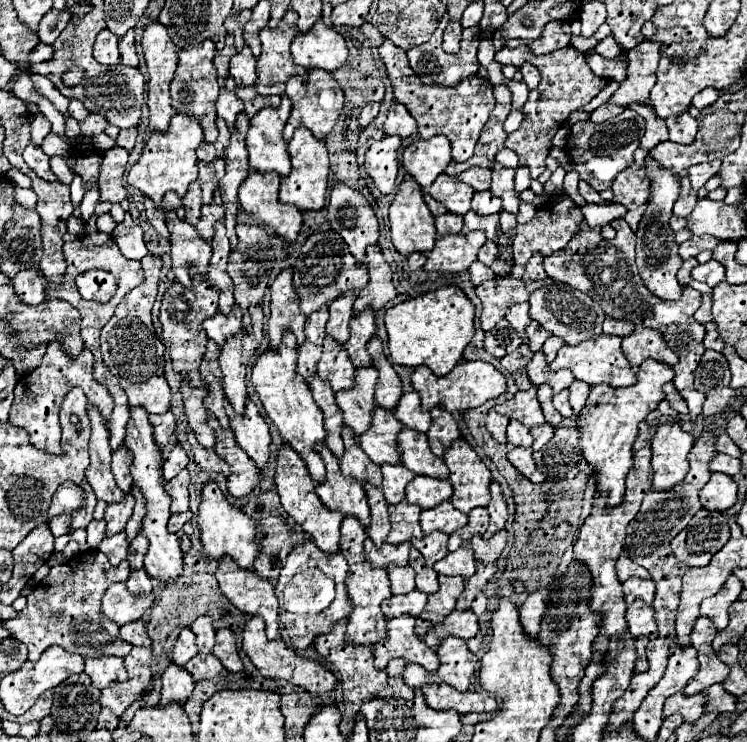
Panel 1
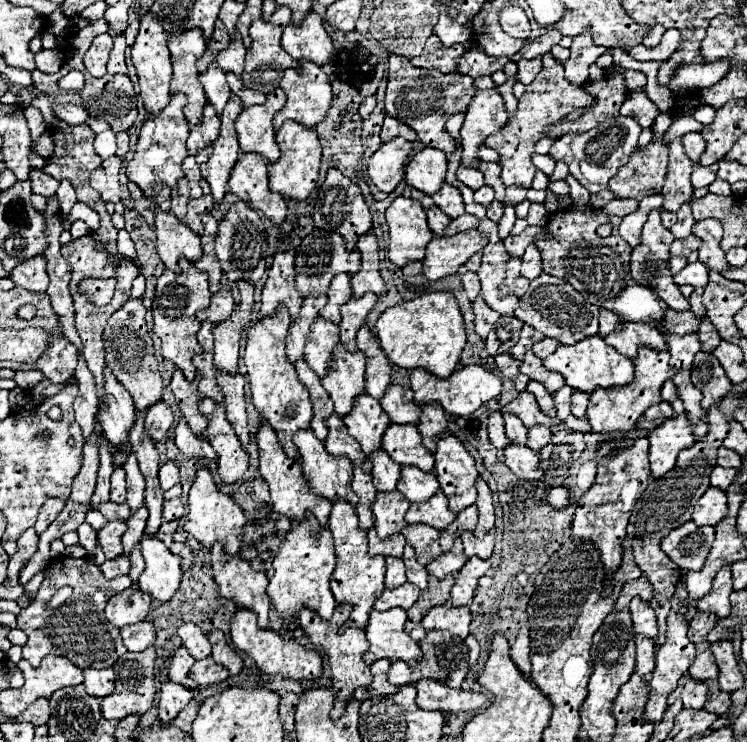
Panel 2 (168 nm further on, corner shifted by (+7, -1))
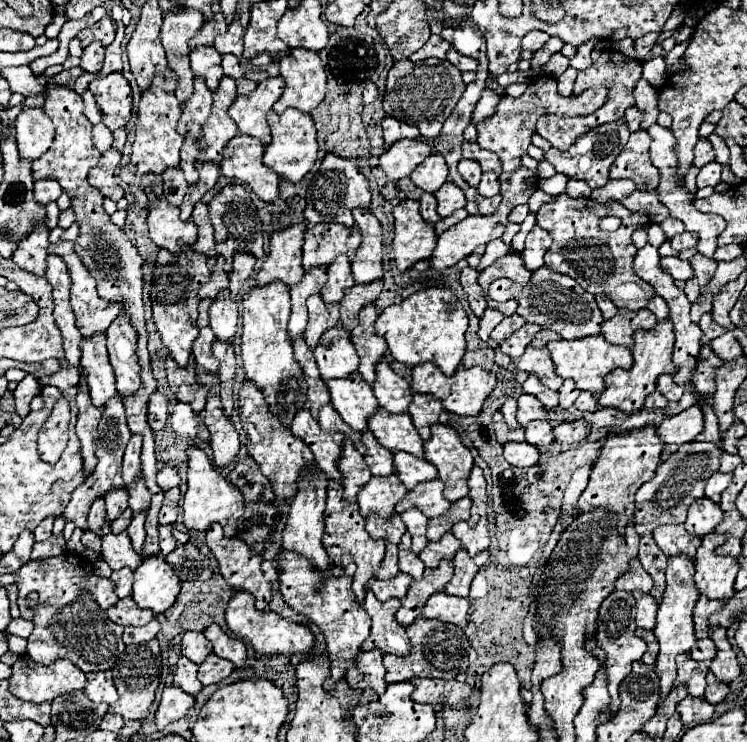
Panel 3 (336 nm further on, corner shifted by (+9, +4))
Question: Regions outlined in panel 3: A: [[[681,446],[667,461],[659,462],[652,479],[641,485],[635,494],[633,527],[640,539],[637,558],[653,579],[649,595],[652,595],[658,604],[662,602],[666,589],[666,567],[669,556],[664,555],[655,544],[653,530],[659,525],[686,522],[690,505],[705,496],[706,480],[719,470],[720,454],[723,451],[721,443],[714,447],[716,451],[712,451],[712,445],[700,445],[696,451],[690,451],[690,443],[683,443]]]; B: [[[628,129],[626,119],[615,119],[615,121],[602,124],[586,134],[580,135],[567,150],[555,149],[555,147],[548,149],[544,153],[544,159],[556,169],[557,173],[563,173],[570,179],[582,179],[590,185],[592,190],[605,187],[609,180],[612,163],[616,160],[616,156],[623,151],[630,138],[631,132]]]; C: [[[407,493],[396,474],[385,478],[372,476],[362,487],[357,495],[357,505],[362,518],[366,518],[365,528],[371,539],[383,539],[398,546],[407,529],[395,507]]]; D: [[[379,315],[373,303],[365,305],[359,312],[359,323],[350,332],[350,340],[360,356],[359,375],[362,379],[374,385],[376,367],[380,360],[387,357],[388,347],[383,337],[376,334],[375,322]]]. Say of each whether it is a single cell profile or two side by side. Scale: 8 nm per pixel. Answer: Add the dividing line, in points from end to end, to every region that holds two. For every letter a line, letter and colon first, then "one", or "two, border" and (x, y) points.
A: one
B: one
C: two, border (396, 514), (391, 518), (382, 518), (376, 515), (370, 515), (366, 518)
D: one

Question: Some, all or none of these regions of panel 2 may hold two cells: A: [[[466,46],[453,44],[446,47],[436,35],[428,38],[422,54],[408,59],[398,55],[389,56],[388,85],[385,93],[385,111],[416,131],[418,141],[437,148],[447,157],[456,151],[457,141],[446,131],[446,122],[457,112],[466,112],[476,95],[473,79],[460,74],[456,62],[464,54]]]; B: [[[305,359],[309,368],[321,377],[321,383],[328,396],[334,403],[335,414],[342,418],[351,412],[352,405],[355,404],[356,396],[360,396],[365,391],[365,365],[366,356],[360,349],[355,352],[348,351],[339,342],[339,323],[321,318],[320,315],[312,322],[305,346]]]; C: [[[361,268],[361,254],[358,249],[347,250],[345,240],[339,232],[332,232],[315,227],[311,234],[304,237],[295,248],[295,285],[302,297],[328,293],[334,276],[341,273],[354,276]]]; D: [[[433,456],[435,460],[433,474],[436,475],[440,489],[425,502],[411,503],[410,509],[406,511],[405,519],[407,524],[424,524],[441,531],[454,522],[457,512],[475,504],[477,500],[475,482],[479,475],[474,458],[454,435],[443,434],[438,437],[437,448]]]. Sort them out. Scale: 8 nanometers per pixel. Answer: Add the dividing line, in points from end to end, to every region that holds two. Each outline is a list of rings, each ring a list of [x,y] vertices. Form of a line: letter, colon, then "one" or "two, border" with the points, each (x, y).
A: two, border (410, 59), (409, 61), (412, 64), (419, 67), (436, 68), (443, 72), (456, 71)
B: two, border (338, 340), (331, 350), (327, 371), (321, 377)
C: one
D: two, border (440, 488), (448, 506), (455, 513)

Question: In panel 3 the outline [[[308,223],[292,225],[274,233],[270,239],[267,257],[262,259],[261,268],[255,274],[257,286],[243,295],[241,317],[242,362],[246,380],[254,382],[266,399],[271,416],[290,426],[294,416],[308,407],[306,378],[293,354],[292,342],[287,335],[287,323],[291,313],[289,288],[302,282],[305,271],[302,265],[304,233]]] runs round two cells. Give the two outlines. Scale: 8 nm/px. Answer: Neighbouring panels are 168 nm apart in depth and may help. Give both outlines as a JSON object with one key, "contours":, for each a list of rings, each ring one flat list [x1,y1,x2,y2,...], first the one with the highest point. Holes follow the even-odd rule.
{"contours":[[[308,223,292,225,274,233,270,239,267,257,262,259,261,268,255,274,257,287,281,282,287,287,302,282,305,271,302,265,304,233]],[[273,282,267,287,254,287,243,295,241,317,242,362,246,380,254,382,266,399,271,416,290,426,294,416,308,407,306,378,293,354,292,342,287,335,287,323,291,313,289,287,285,283]]]}

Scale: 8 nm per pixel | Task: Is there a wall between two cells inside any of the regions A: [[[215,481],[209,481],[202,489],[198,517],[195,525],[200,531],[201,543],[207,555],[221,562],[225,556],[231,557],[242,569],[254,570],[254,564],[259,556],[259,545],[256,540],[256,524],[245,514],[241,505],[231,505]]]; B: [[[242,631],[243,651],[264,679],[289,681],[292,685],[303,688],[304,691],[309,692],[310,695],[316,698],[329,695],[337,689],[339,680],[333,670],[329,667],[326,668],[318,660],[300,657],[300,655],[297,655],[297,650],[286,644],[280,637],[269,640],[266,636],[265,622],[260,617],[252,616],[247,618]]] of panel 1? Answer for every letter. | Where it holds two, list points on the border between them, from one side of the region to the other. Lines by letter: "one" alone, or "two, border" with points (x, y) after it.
A: one
B: one

